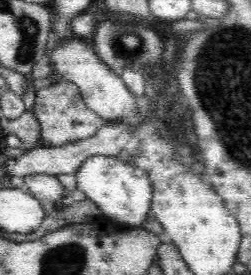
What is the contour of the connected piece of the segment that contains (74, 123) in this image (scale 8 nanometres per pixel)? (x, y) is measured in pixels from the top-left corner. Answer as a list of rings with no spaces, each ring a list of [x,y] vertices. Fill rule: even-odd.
[[[62,80],[52,86],[35,91],[36,99],[33,108],[40,125],[39,145],[53,147],[85,139],[95,135],[104,124],[104,119],[87,107],[75,82]]]

